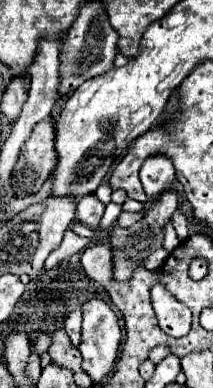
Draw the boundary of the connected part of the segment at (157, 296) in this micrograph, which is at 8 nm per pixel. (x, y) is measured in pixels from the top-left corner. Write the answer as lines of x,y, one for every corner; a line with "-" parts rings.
156,283
150,289
150,295
160,329
172,337
186,335
192,319
190,309
184,303
180,303
176,297
172,297
172,293
168,293
168,289
164,289
162,283

